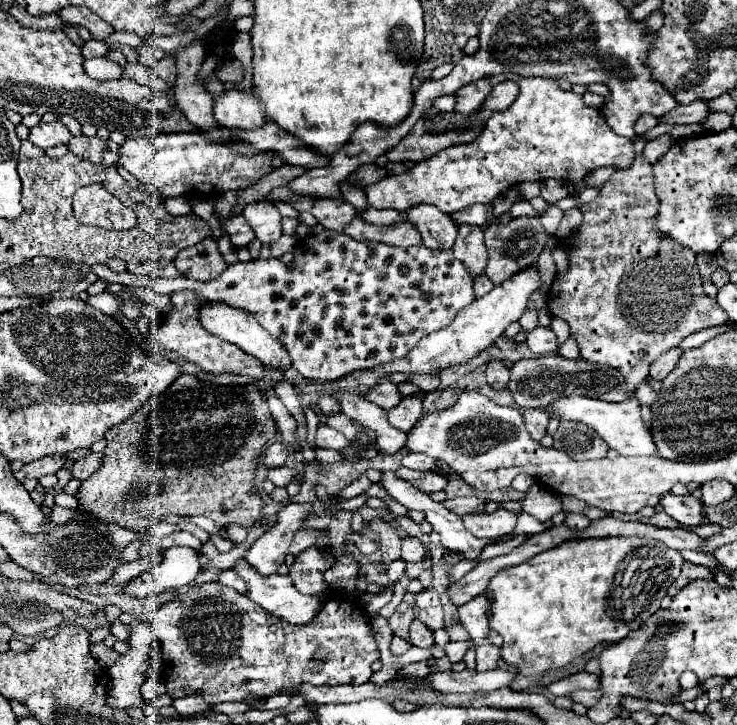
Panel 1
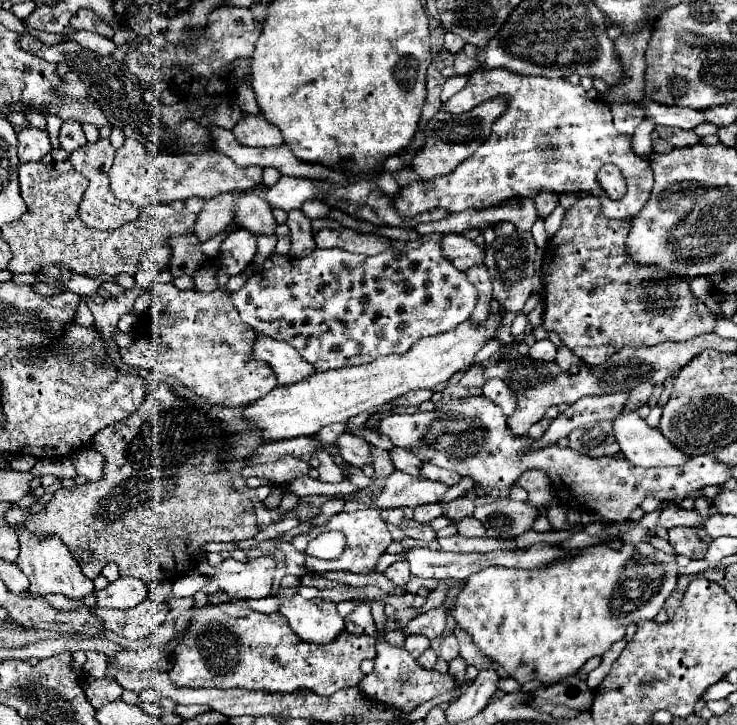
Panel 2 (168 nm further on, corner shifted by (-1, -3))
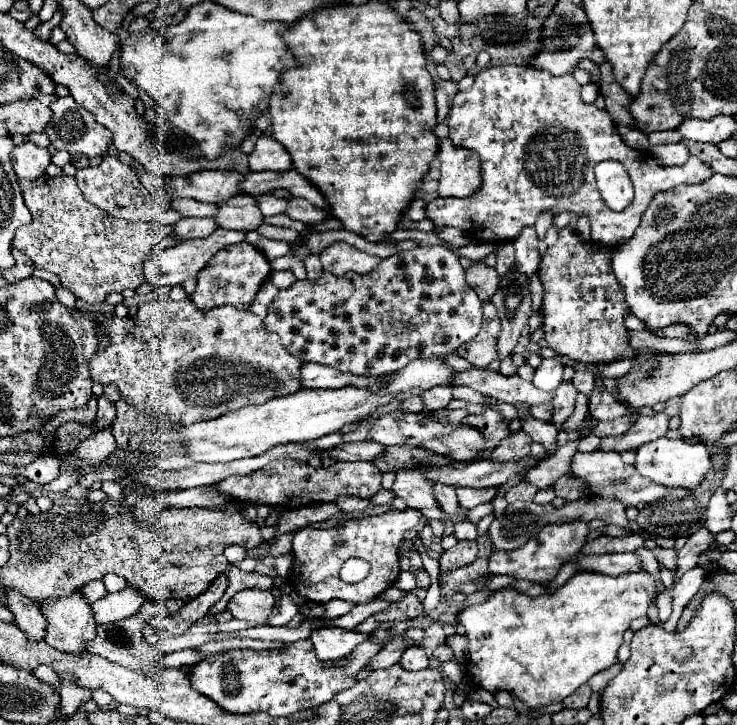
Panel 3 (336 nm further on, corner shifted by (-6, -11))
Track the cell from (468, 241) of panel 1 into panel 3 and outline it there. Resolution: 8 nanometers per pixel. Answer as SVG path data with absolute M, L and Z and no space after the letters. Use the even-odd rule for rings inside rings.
M486 301L482 303L482 309L484 309L484 319L480 333L456 349L456 355L468 359L474 367L480 369L492 363L494 359L498 359L496 339L500 333L500 317L496 313L496 307L490 301Z

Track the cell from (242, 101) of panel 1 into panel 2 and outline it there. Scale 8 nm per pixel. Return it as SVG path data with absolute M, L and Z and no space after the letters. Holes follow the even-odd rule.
M245 115L233 129L235 139L247 147L279 147L281 131L257 115Z

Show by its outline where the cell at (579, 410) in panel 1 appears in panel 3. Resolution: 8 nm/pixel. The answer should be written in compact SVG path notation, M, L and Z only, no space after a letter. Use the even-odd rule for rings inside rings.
M660 437L656 441L644 443L638 451L636 451L636 463L634 467L638 469L640 475L660 483L660 485L668 485L668 487L684 487L684 489L694 489L704 475L710 469L710 457L708 457L710 449L700 445L700 443L688 443L684 439L668 439L668 437Z

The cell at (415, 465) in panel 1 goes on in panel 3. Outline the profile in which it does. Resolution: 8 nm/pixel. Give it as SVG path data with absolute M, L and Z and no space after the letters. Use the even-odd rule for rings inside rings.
M454 487L456 491L456 497L458 497L458 503L462 509L470 511L474 509L476 505L482 505L482 503L488 503L492 501L498 491L494 487L482 487L482 489L474 489L474 487Z

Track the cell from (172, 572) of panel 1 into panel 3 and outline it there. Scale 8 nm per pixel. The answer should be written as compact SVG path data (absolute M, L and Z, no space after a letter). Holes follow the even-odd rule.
M128 585L118 593L108 593L102 599L94 601L92 613L98 625L114 623L114 621L122 621L126 617L136 615L144 603L146 603L146 597L138 589Z

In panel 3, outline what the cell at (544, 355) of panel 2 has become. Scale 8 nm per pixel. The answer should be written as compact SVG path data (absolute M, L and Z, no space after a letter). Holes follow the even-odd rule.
M544 359L540 367L534 371L532 383L542 391L556 391L556 387L562 383L562 363L556 359Z

